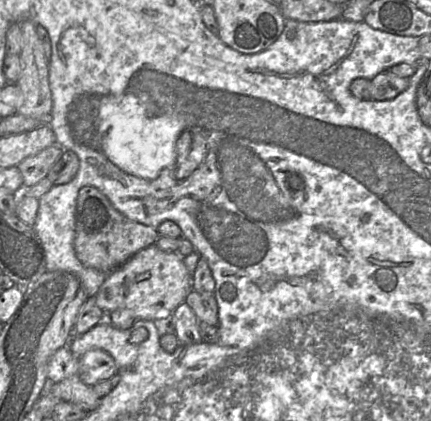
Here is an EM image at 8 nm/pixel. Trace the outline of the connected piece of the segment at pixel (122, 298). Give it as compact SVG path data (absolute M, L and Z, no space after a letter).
M155 244L137 252L123 265L110 272L95 295L97 306L106 314L116 309L128 309L137 319L152 320L173 311L186 301L192 291L192 275L187 270L183 259L177 253L167 253Z

